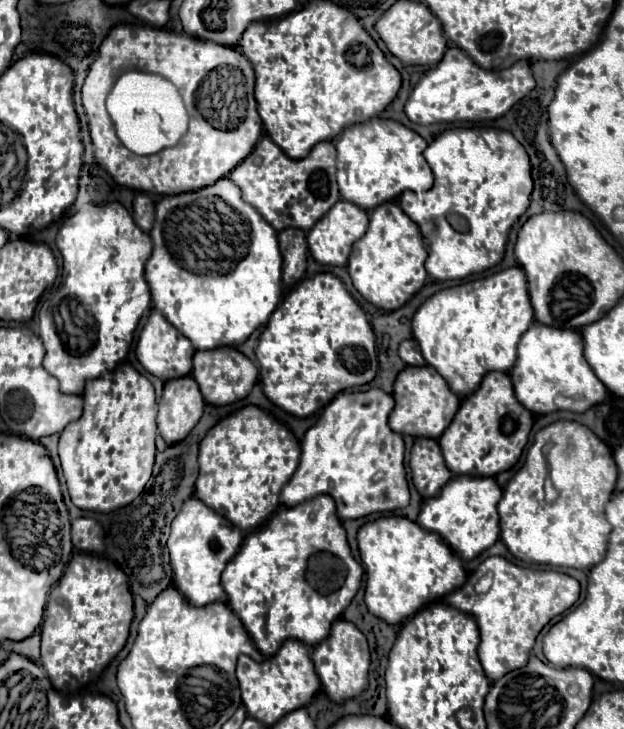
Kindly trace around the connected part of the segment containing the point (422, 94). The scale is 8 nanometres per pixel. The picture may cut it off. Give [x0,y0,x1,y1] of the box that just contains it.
[405,46,535,124]

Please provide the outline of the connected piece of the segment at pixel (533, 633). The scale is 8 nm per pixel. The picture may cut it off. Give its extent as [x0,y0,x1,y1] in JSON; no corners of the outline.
[445,556,579,682]

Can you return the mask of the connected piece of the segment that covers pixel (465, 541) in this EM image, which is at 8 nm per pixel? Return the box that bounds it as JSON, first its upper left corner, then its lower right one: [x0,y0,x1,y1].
[417,476,501,560]

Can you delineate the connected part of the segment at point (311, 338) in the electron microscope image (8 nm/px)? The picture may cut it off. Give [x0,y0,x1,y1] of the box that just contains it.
[255,274,377,418]

